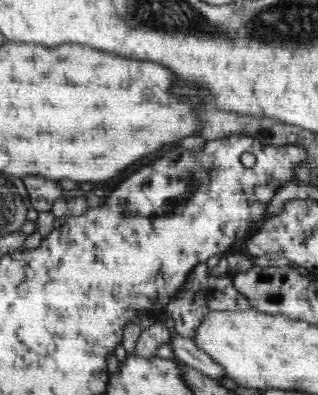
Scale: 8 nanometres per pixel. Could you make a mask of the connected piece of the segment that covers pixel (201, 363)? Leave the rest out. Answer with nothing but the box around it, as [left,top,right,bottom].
[168,336,226,378]

